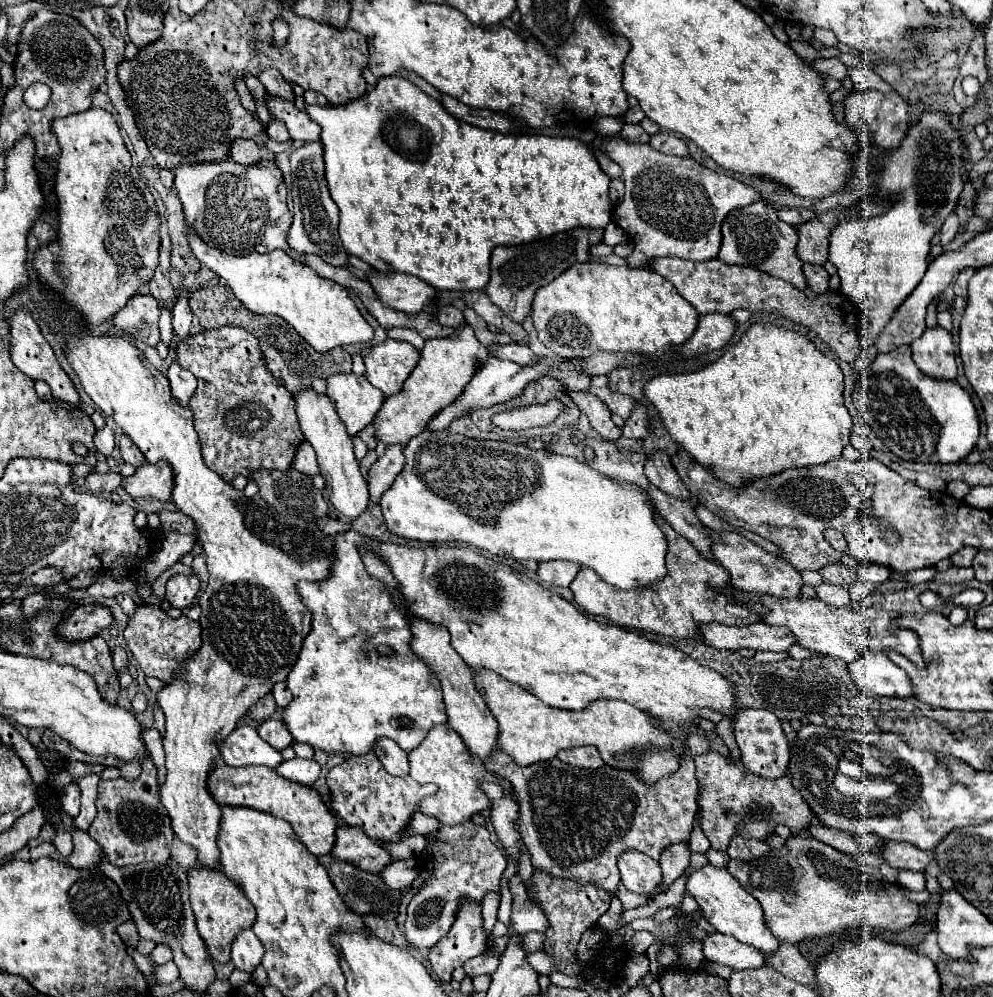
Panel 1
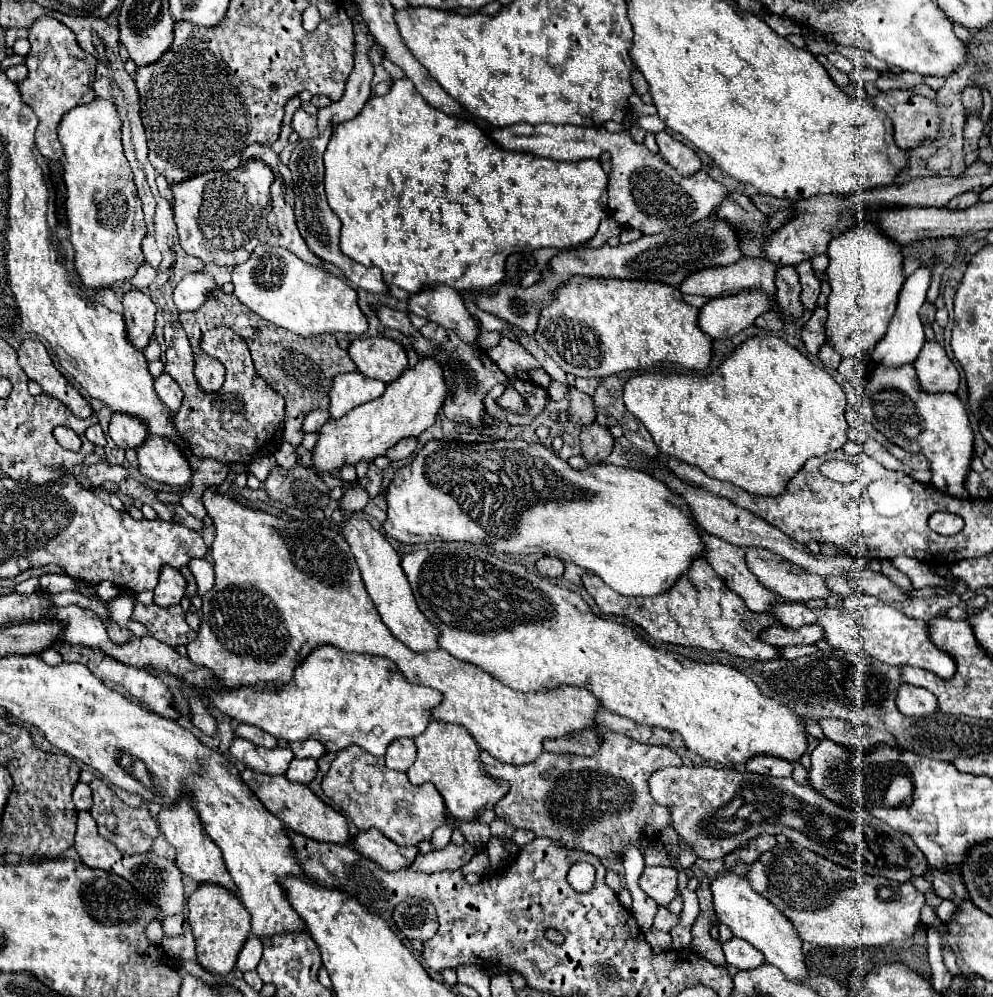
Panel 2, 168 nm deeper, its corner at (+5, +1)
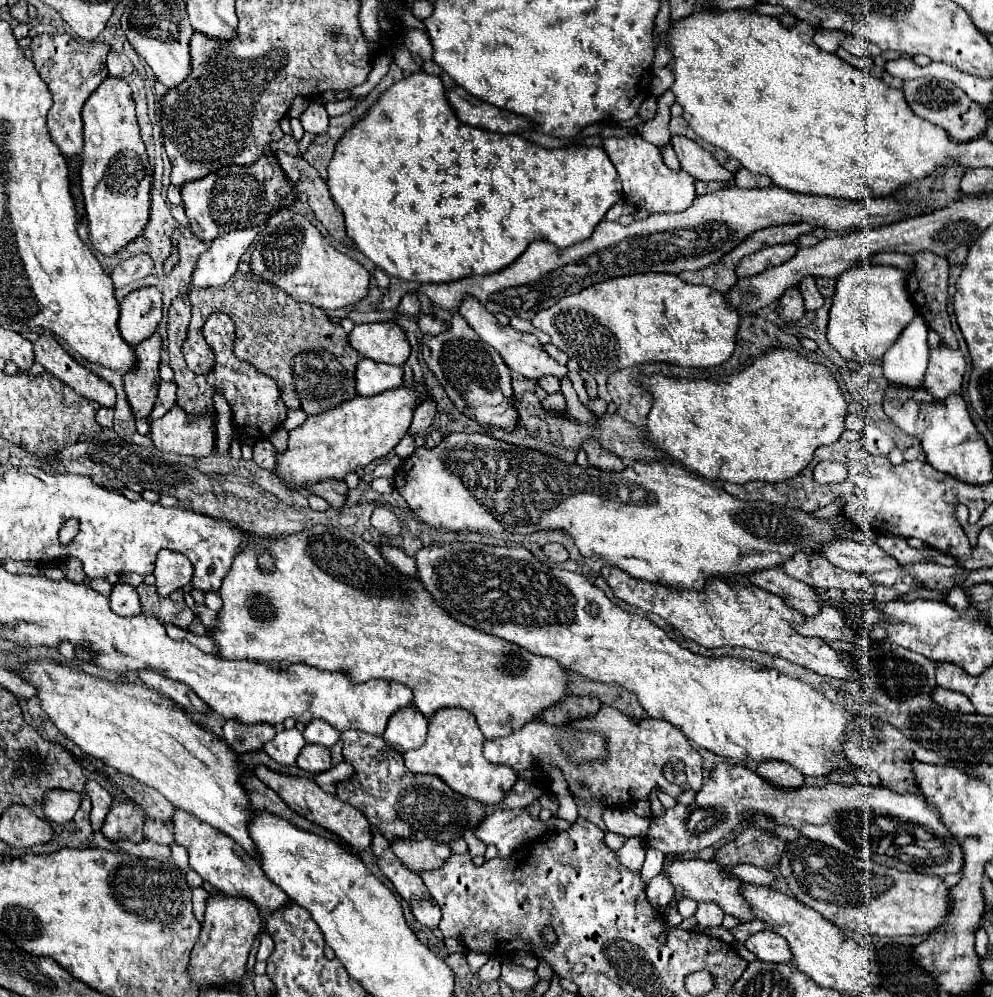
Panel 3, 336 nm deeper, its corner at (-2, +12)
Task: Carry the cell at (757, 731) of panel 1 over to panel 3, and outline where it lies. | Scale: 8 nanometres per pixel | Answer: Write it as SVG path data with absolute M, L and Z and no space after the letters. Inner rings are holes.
M778 760L762 762L756 768L756 774L762 776L764 780L768 780L768 784L772 784L776 788L794 790L794 788L804 786L804 776L798 770L794 770L794 766L790 766L786 762L778 762Z

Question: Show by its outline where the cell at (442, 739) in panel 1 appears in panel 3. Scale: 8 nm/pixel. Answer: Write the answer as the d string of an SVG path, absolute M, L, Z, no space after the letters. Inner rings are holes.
M442 708L428 720L426 742L416 750L404 752L404 762L410 772L434 774L462 796L484 804L498 804L516 784L518 776L512 768L498 768L498 764L490 764L482 756L482 744L484 736L470 712L462 708Z

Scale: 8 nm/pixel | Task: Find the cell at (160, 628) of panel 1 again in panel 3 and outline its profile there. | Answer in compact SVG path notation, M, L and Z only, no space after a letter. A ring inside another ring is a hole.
M140 584L136 590L140 596L140 604L142 604L144 614L154 614L162 622L174 624L174 626L184 628L184 630L194 620L194 612L186 606L182 590L176 590L166 598L158 596L156 588L148 586L148 584Z

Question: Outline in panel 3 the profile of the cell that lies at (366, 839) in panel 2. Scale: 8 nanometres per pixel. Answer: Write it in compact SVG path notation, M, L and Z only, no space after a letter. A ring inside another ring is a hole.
M394 840L394 854L414 872L428 872L442 868L442 864L450 858L452 850L444 842L434 840Z

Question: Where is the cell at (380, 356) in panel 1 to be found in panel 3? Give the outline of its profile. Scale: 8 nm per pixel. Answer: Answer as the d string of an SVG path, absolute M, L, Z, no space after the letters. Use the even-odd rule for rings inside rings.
M394 322L356 324L348 340L354 350L376 362L402 366L410 356L410 344Z

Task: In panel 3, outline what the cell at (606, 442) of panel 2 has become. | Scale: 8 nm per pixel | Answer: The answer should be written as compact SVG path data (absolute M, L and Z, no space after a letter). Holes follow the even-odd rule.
M592 440L584 442L584 450L588 454L590 466L594 466L598 470L614 470L614 472L620 472L622 468L626 468L616 454L606 452L598 442L592 442Z

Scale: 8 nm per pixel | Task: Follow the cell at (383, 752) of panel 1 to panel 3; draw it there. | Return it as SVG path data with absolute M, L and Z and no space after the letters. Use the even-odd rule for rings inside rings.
M410 706L390 716L390 724L386 726L386 732L382 736L394 750L404 754L406 750L418 748L426 740L426 732L426 718L416 710L416 706Z

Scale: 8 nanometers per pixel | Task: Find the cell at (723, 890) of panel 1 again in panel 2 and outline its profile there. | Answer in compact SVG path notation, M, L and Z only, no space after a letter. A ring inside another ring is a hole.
M721 871L711 881L711 893L713 893L713 907L717 913L719 923L727 925L735 937L749 941L753 947L757 947L765 955L765 963L775 965L789 981L803 981L803 975L807 975L805 967L805 955L801 951L801 941L797 937L797 931L791 923L787 923L787 917L777 911L777 907L757 895L745 879L735 875L733 871Z

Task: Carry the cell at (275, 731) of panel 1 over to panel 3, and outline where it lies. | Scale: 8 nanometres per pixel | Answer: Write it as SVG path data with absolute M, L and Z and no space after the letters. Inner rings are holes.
M226 720L226 724L224 724L222 730L224 730L224 740L226 740L226 744L228 744L236 754L262 750L262 744L270 742L270 740L276 736L274 726L270 726L270 724L246 726L246 724L238 724L238 722L234 722L234 720Z

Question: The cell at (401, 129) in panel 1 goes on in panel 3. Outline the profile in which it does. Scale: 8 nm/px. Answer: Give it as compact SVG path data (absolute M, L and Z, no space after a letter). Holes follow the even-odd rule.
M416 72L396 82L392 88L388 88L378 98L378 102L370 108L364 120L360 120L352 130L344 134L328 166L328 188L332 200L344 212L346 234L352 238L356 248L364 252L386 274L418 284L454 282L458 278L466 278L472 274L498 272L508 264L512 264L534 240L548 240L558 248L568 248L576 242L590 238L598 222L604 218L604 214L622 198L622 184L618 180L618 172L602 148L552 148L550 150L550 148L536 146L518 134L500 134L500 132L486 132L484 128L470 128L468 124L462 124L454 116L450 104L446 104L446 94L440 78L424 72Z

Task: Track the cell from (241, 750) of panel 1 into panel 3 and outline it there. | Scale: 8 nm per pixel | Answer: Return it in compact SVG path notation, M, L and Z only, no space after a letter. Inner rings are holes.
M294 728L294 730L284 730L284 732L276 734L276 738L264 746L264 752L282 766L294 766L304 744L306 744L306 740L304 740L302 732Z

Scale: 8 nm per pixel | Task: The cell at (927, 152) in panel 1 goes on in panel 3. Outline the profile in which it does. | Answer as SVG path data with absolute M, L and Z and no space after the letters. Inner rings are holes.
M894 266L848 268L836 282L826 338L844 360L864 366L880 360L914 316L916 310L906 292L906 272Z

